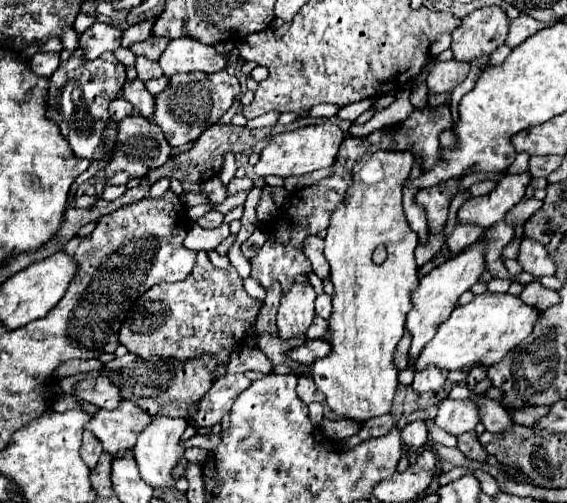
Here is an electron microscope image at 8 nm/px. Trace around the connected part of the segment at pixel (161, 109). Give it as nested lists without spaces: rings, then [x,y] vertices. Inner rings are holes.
[[[226,70],[214,72],[210,76],[202,72],[186,72],[170,76],[170,84],[166,90],[154,96],[154,118],[168,140],[170,146],[184,146],[188,142],[196,142],[202,130],[220,122],[222,114],[232,106],[232,100],[240,94],[240,84],[236,76],[230,76]]]

